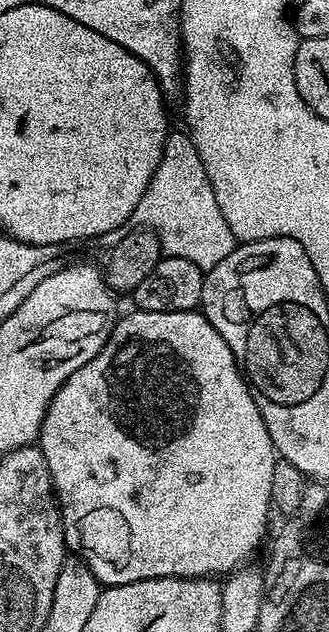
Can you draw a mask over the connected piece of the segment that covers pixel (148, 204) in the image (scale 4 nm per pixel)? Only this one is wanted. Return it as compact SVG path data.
M170 131L163 146L163 154L159 166L155 166L155 174L151 174L151 182L139 198L139 206L131 214L128 227L130 229L148 229L157 236L161 251L166 256L187 258L187 262L195 262L202 270L219 266L227 254L231 254L235 241L223 214L219 214L219 206L215 202L215 194L211 190L211 182L203 170L203 162L191 142L188 131Z

